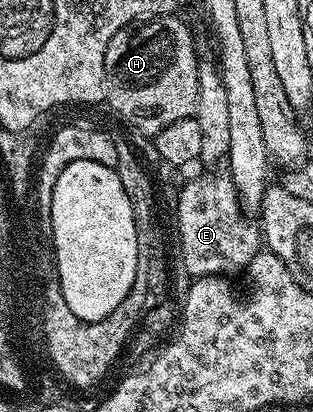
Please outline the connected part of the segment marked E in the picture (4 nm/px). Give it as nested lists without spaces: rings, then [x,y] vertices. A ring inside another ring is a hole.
[[[227,172],[200,174],[181,188],[176,198],[176,234],[180,237],[180,258],[184,261],[184,270],[192,274],[193,279],[233,276],[239,270],[240,273],[247,271],[250,260],[254,260],[254,256],[262,249],[259,225],[240,207],[232,175]]]

